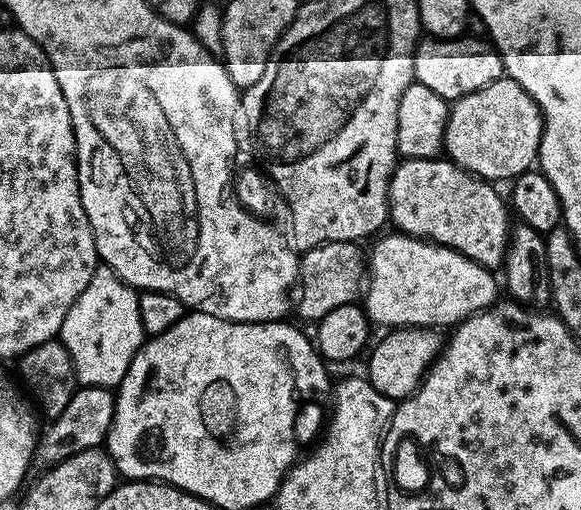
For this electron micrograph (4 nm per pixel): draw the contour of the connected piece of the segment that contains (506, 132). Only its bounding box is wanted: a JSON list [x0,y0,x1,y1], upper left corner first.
[444,76,542,184]

